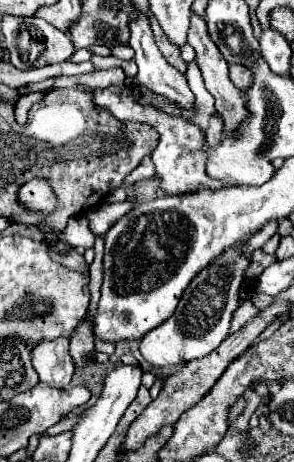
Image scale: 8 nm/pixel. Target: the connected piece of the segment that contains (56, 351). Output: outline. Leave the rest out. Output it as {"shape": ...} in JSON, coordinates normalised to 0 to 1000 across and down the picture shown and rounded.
{"shape":[[[180,736],[112,753],[112,797],[133,818],[187,840],[221,840],[241,827],[255,788],[235,771],[235,736]]]}

